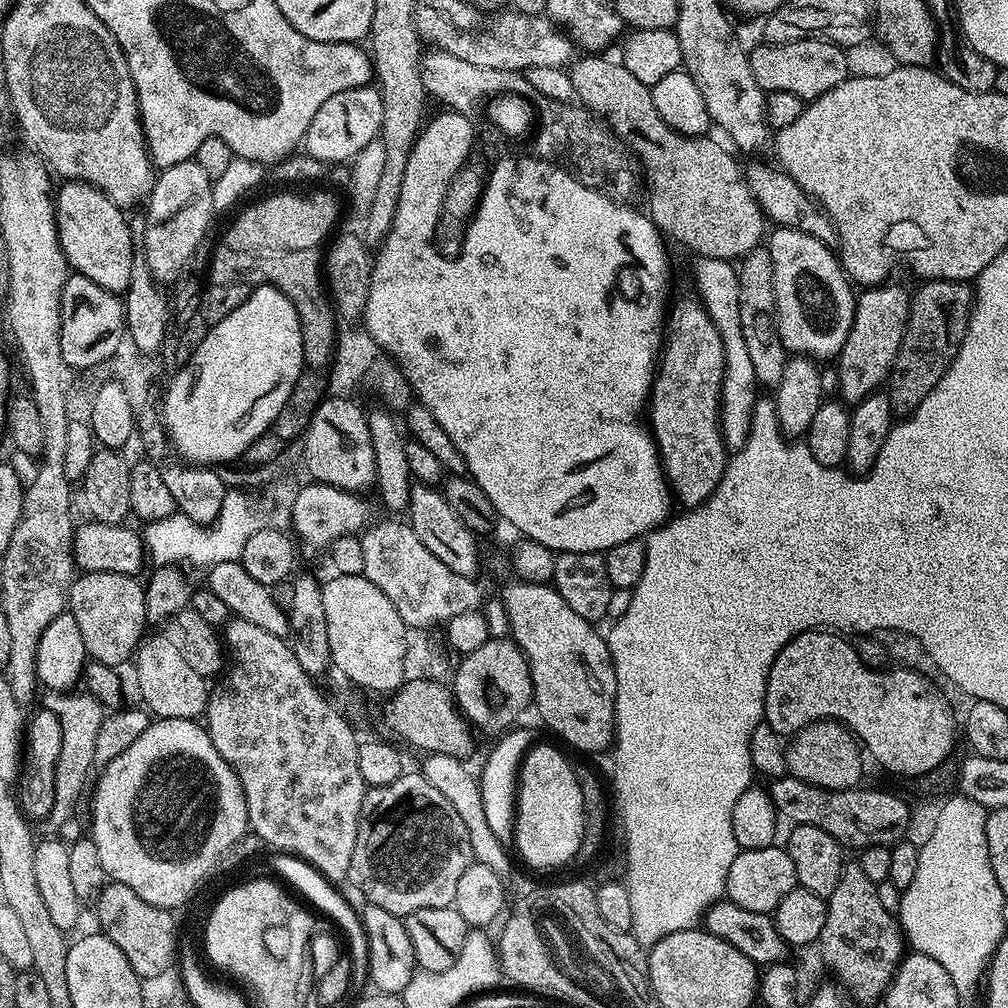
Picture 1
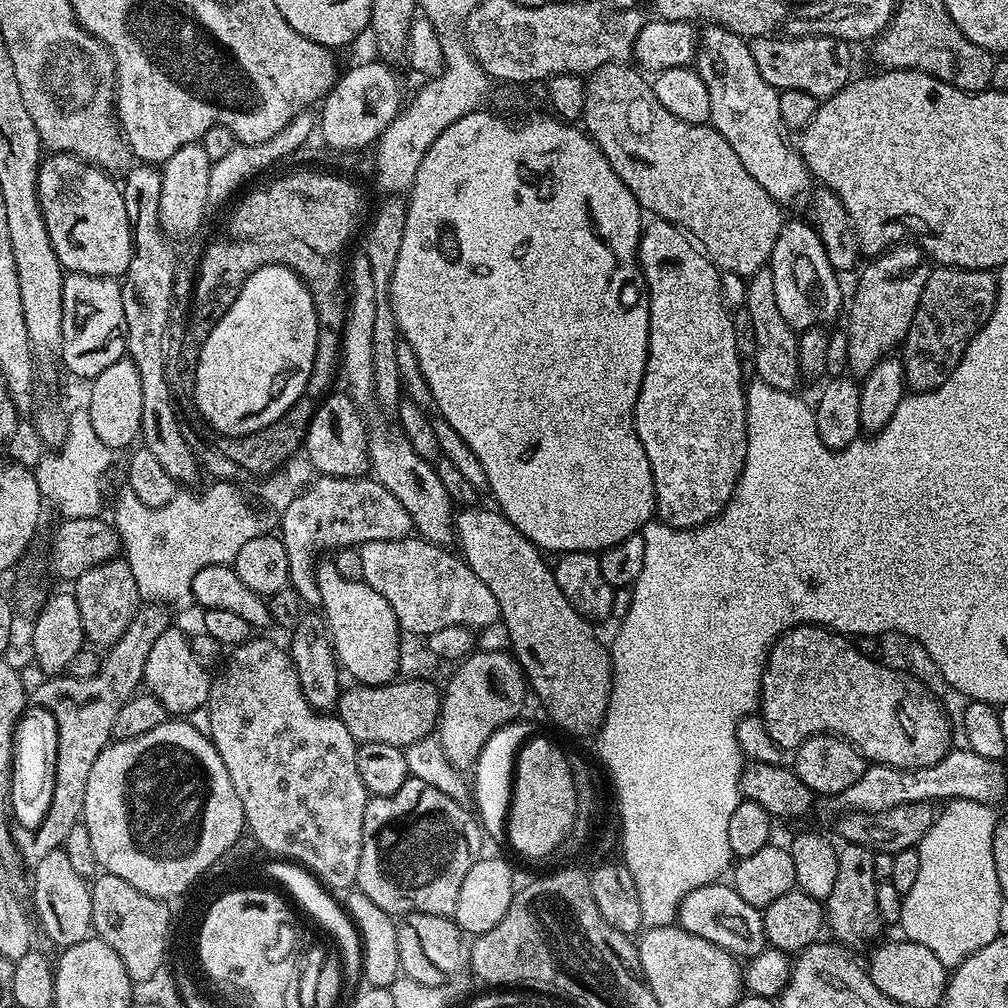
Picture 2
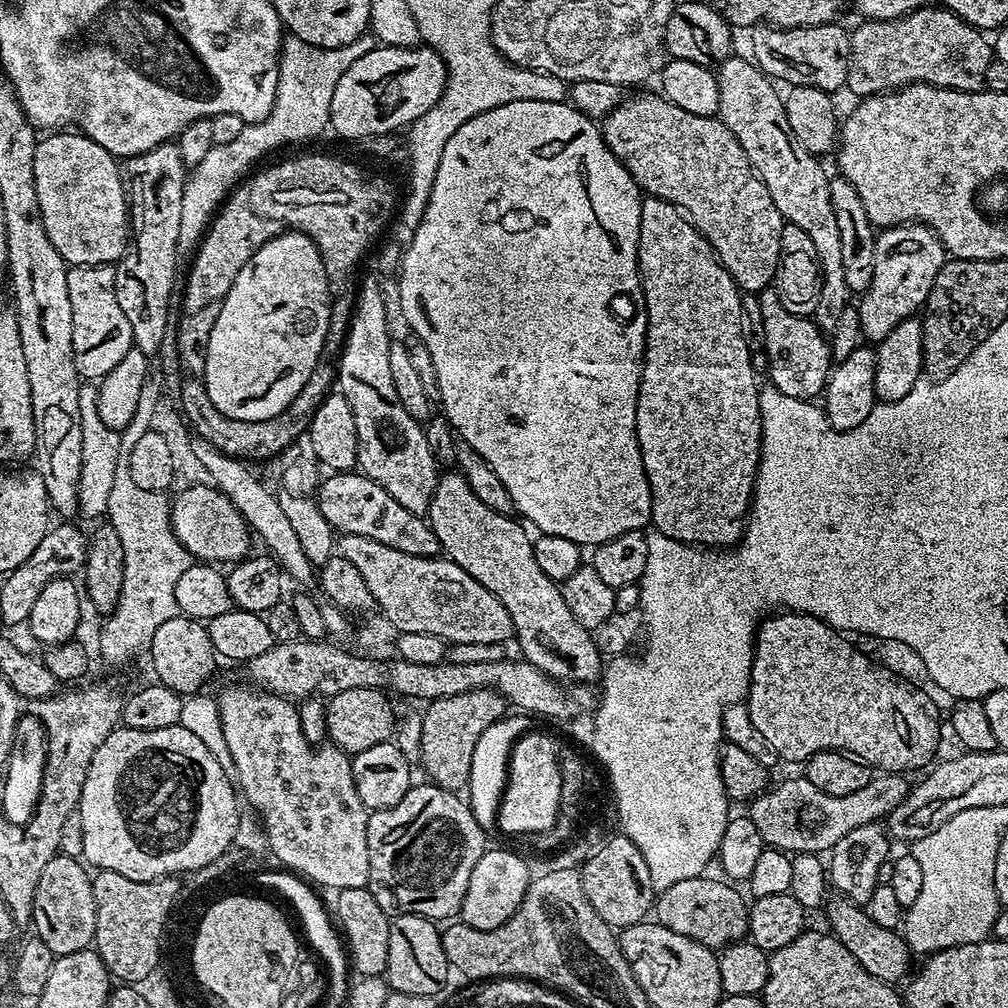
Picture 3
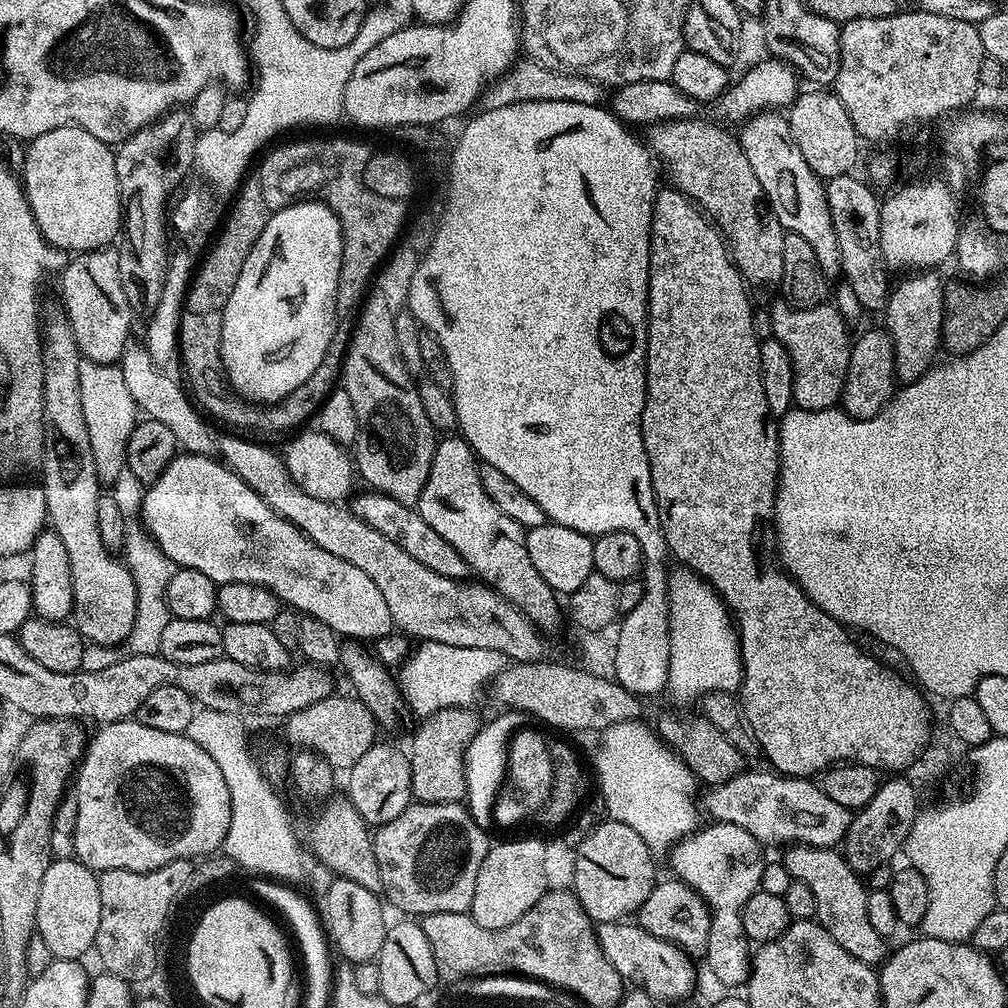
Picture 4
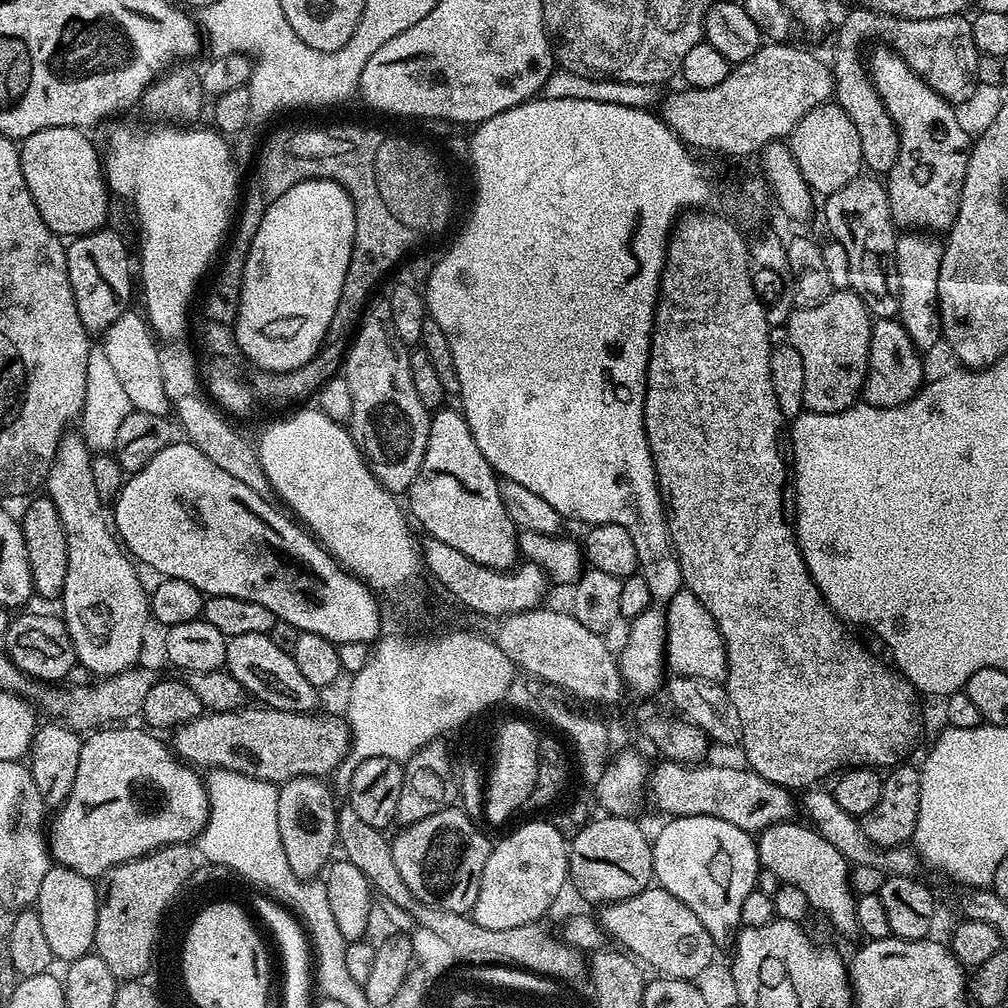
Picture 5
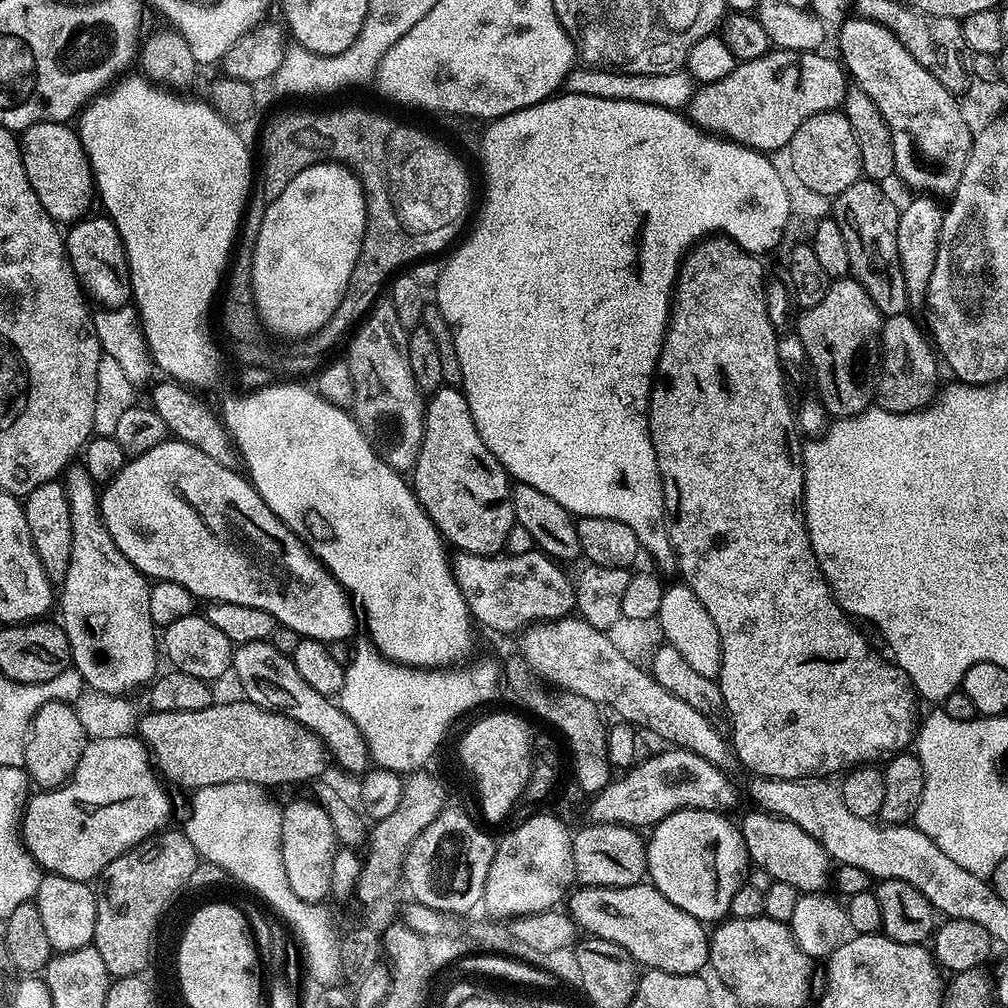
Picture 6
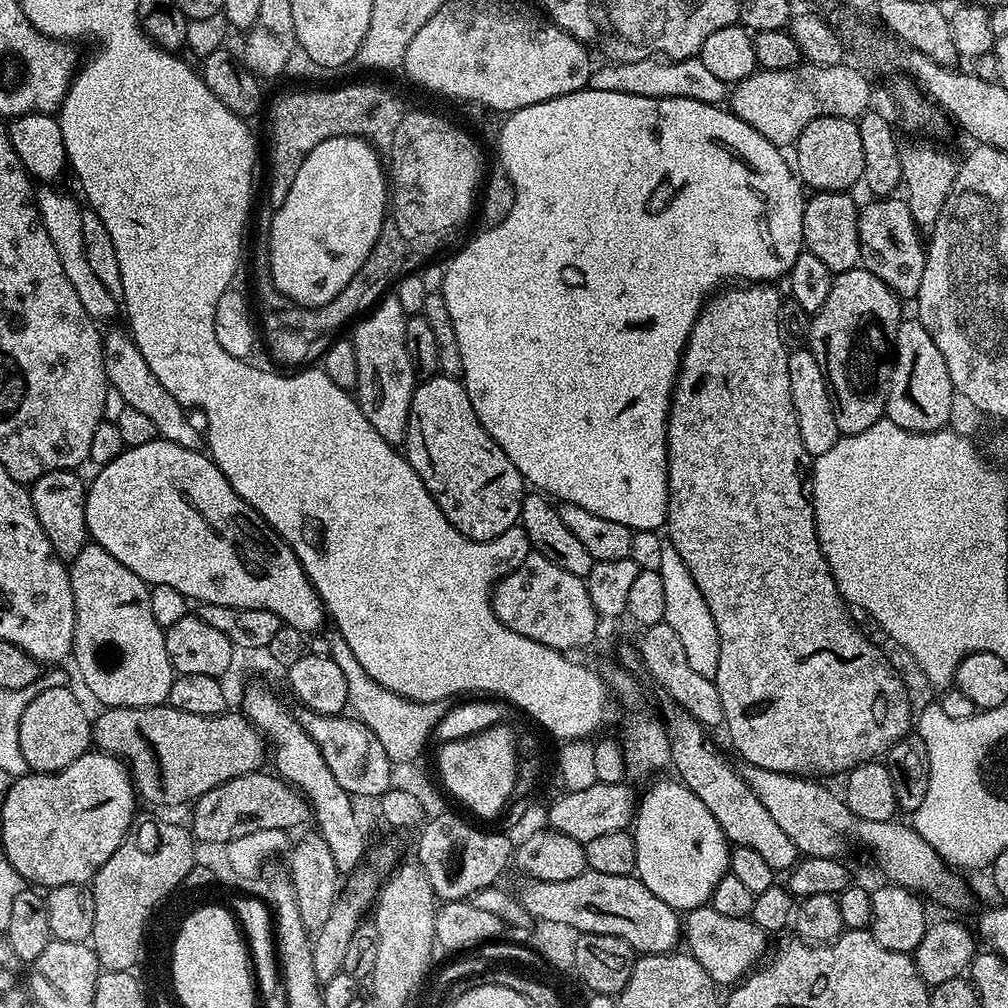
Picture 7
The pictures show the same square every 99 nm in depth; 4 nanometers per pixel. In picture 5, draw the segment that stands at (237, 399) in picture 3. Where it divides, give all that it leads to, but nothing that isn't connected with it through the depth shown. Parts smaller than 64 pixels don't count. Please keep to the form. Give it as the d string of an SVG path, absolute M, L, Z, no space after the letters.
M303 180L294 186L290 186L290 190L286 190L286 194L273 199L265 207L261 225L258 227L258 232L254 235L254 242L250 242L250 250L246 258L244 277L242 278L240 309L236 315L234 325L234 342L244 351L244 357L248 360L249 365L259 368L261 372L274 372L277 374L293 372L302 366L306 366L306 362L310 362L318 355L328 338L330 322L334 318L335 311L338 310L338 298L342 294L342 286L346 282L346 270L350 266L350 254L354 246L355 225L354 202L350 198L348 191L333 180Z

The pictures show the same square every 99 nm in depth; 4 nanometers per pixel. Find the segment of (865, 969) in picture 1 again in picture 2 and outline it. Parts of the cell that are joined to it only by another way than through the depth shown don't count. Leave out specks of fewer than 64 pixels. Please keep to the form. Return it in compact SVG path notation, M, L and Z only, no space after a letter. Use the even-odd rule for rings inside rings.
M841 843L838 848L838 879L826 902L826 928L841 945L868 944L877 939L882 921L878 914L878 890L873 849L862 844ZM873 939L873 940L872 940ZM872 940L872 941L871 941Z

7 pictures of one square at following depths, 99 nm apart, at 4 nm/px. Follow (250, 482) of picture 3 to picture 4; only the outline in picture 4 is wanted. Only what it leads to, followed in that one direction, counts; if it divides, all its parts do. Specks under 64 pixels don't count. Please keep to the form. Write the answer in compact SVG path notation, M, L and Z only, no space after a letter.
M125 347L124 352L120 355L118 367L122 372L122 378L125 379L130 398L133 399L137 409L147 419L157 420L162 422L162 426L168 427L174 433L177 445L185 453L189 455L211 455L215 451L214 436L211 436L204 422L205 417L198 411L197 405L193 403L189 393L182 387L181 381L179 379L176 381L176 378L158 369L151 361L150 354L147 353L145 347L132 347Z

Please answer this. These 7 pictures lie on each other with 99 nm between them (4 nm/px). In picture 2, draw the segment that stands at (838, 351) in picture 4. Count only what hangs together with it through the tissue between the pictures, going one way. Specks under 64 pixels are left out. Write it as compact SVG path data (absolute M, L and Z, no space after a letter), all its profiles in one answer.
M771 267L759 268L753 276L747 277L747 288L743 311L748 311L748 324L752 327L752 344L756 347L756 372L759 379L766 381L783 392L792 392L795 384L802 379L800 363L796 357L798 343L797 329L782 318L778 310L778 298L774 298L774 274Z

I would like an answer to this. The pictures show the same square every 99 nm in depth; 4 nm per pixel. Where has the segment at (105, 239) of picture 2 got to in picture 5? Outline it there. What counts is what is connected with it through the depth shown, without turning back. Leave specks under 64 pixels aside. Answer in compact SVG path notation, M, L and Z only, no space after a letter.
M66 126L43 128L30 134L20 145L20 161L22 162L22 178L26 178L26 186L30 186L30 194L34 198L34 206L38 206L38 214L42 214L42 222L50 226L50 230L61 238L85 236L88 232L96 232L105 227L108 216L108 200L110 193L108 182L104 179L104 166L101 153L96 152L87 131Z

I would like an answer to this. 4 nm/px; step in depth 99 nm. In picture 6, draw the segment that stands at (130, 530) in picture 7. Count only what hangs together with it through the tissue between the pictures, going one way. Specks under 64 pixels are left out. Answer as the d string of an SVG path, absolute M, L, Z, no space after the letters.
M169 438L158 446L154 446L154 450L146 450L146 454L131 457L122 466L119 474L103 485L98 496L100 517L104 520L106 530L110 530L110 538L114 538L114 546L118 546L118 550L122 550L122 554L126 554L126 558L132 565L153 581L178 582L178 586L186 586L186 590L190 590L192 596L197 598L205 596L205 601L208 602L221 600L222 602L234 602L238 606L254 606L258 610L266 610L266 614L274 617L277 624L285 624L290 630L298 633L301 638L325 642L330 640L347 641L348 635L355 630L356 624L358 628L358 616L348 594L328 573L328 569L308 551L307 546L272 513L270 506L266 506L266 502L262 502L258 490L247 475L241 474L239 471L236 473L236 471L235 467L227 468L222 466L222 462L214 462L214 458L202 454L202 450L198 450L186 442Z

